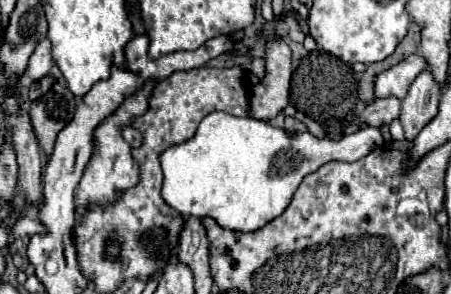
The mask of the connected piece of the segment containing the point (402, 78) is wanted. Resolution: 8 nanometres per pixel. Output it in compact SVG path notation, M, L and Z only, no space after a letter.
M414 53L414 55L408 55L404 61L400 61L398 65L394 65L392 69L384 71L378 75L376 79L376 97L388 97L388 95L394 95L398 99L402 99L406 93L408 93L408 87L410 83L424 71L428 69L428 61Z

